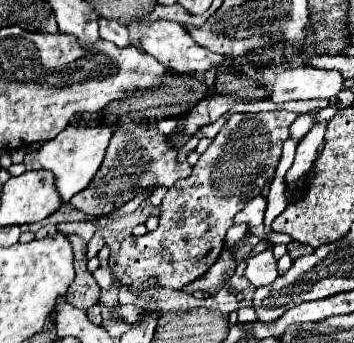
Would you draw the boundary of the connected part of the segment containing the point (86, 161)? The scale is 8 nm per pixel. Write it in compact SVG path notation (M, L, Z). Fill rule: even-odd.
M68 125L52 141L46 141L40 147L38 161L40 161L42 169L50 169L56 175L56 189L60 191L64 203L68 203L76 193L86 189L86 185L92 181L94 173L102 165L102 159L104 159L110 137L112 137L112 127L110 125L98 125L98 127Z

